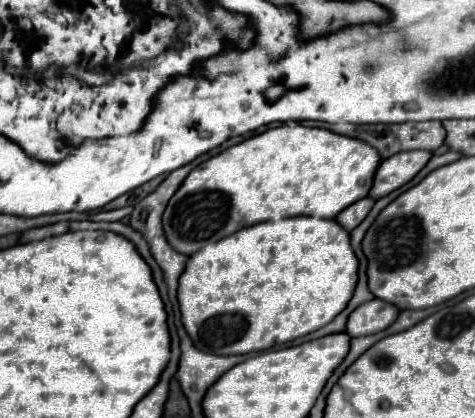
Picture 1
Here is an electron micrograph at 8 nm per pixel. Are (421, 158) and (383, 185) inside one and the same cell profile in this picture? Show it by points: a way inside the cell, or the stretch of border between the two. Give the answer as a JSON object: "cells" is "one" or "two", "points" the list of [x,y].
{"cells":"one","points":[[395,183]]}

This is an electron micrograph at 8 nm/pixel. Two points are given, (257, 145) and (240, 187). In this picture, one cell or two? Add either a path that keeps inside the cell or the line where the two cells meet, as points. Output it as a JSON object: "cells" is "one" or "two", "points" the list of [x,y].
{"cells":"one","points":[[243,150],[228,183]]}

